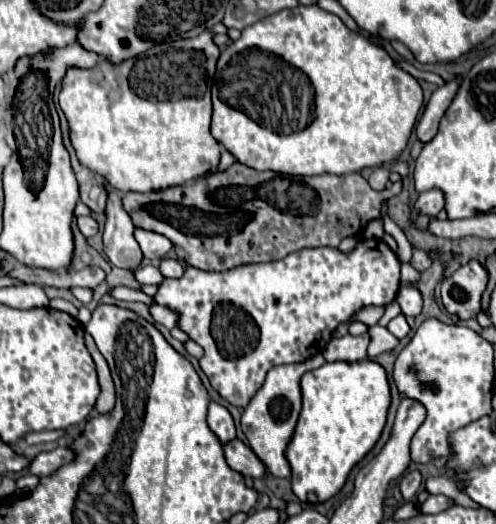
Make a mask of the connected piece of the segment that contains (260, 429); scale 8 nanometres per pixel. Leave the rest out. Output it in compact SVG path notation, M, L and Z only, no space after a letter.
M319 354L305 362L287 364L287 368L283 368L283 366L271 368L271 372L265 378L265 384L259 388L259 392L253 396L251 404L245 408L245 412L241 416L241 430L247 436L249 446L253 448L253 452L259 456L259 460L267 466L267 470L273 476L279 476L279 478L291 476L291 466L285 456L285 450L293 438L293 430L295 430L299 412L301 412L299 380L305 372L321 366L323 362L325 362L325 358L323 358L323 354Z

